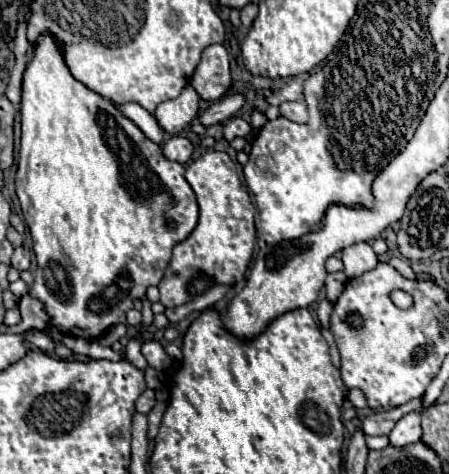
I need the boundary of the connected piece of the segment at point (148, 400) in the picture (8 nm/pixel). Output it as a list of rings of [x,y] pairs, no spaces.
[[[145,390],[139,398],[137,398],[137,402],[135,402],[135,406],[137,406],[137,412],[141,412],[141,414],[147,414],[153,406],[155,406],[155,392],[153,390]]]

